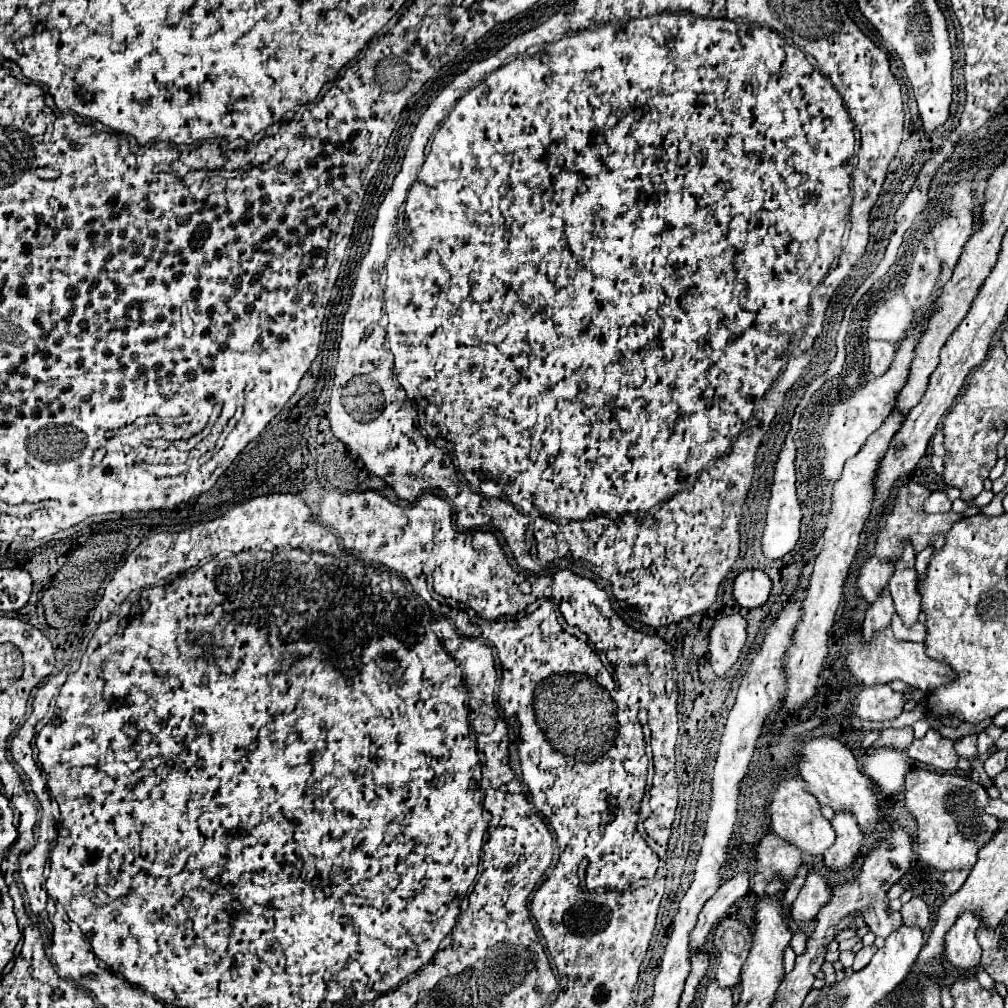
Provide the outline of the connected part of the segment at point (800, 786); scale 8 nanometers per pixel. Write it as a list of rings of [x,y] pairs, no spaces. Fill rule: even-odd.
[[[786,777],[776,785],[776,791],[770,797],[768,813],[772,819],[772,823],[770,823],[772,833],[776,833],[784,841],[796,845],[800,851],[806,851],[814,857],[824,855],[828,845],[832,845],[832,841],[834,841],[836,833],[834,833],[830,821],[820,813],[820,805],[818,805],[816,797],[812,797],[812,793],[808,793],[804,789],[804,781],[800,777]]]

